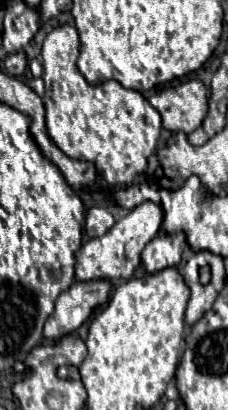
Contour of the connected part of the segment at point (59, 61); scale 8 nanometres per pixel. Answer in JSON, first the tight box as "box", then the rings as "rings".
{"box":[43,26,161,186],"rings":[[[59,26],[53,32],[47,34],[43,42],[43,82],[45,82],[45,122],[47,122],[47,134],[55,142],[55,146],[67,154],[73,160],[85,160],[95,164],[99,180],[103,180],[109,186],[129,186],[137,178],[137,174],[143,174],[147,168],[149,156],[157,148],[157,140],[161,134],[161,116],[159,112],[137,92],[123,88],[119,82],[109,80],[101,86],[91,86],[83,78],[83,74],[77,68],[79,58],[79,34],[73,26]]]}

